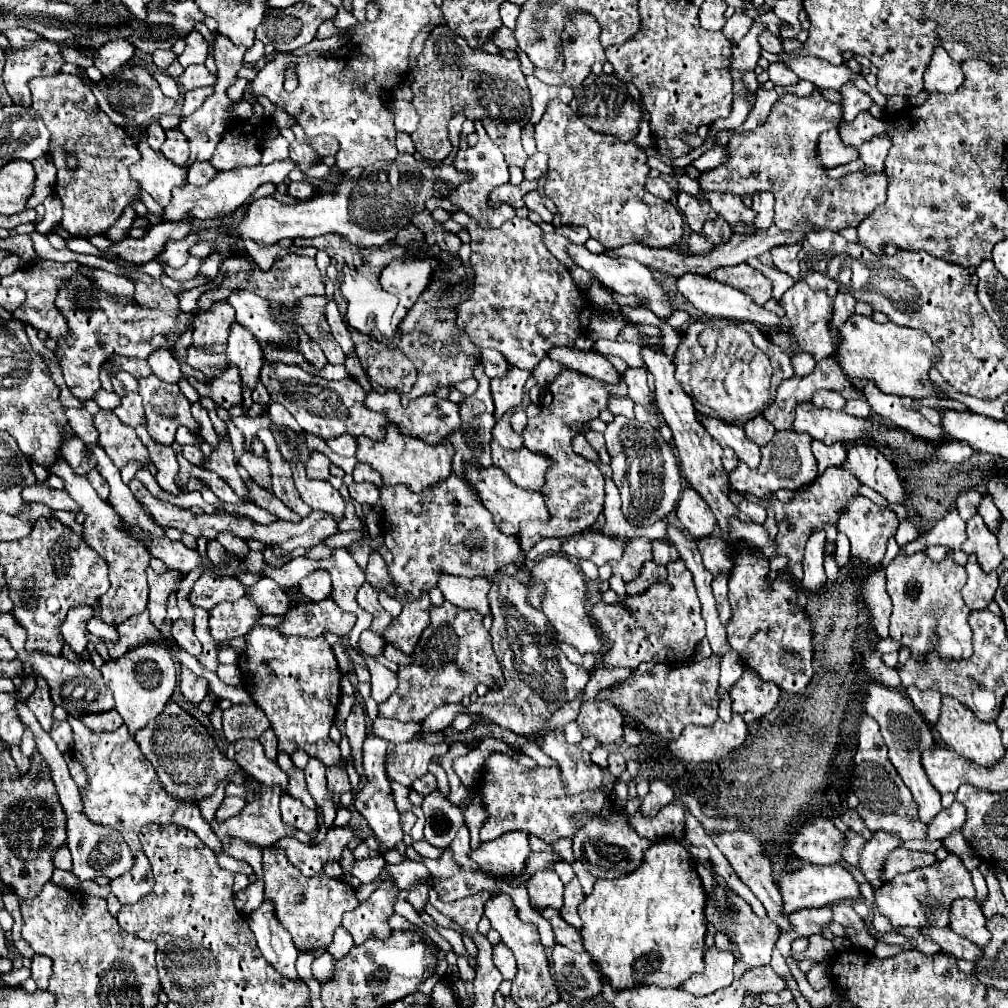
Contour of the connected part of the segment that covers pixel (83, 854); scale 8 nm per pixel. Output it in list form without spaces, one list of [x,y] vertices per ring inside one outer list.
[[[16,703],[16,711],[22,719],[22,723],[26,727],[30,727],[36,735],[36,743],[38,743],[38,751],[44,755],[44,759],[48,761],[50,769],[52,769],[52,779],[58,787],[58,795],[60,795],[60,803],[64,807],[64,813],[68,817],[68,849],[72,853],[74,859],[74,867],[72,873],[78,877],[79,880],[95,880],[102,875],[110,877],[109,879],[116,879],[120,875],[124,875],[126,871],[132,869],[134,865],[134,855],[130,851],[130,847],[126,845],[126,841],[120,837],[120,833],[112,827],[104,827],[100,823],[88,821],[88,817],[84,815],[84,805],[82,805],[82,797],[78,793],[78,787],[74,783],[74,779],[68,773],[68,765],[62,757],[62,753],[58,751],[56,743],[50,739],[50,735],[40,727],[40,723],[36,721],[36,717],[28,711],[26,703]]]

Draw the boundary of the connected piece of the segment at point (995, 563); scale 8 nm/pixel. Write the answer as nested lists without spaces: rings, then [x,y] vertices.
[[[976,515],[968,521],[966,531],[968,531],[968,539],[962,545],[962,551],[966,555],[974,553],[980,567],[982,567],[982,571],[986,571],[986,573],[1000,569],[1000,565],[1004,561],[1004,555],[998,549],[996,535],[986,527],[986,523],[982,521],[980,515]]]

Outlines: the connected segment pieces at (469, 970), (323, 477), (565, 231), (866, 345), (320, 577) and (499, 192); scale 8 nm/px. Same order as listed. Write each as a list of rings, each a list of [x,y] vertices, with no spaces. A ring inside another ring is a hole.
[[[464,956],[457,957],[457,966],[459,969],[458,979],[465,982],[472,982],[475,977],[475,970],[472,968]]]
[[[312,453],[310,461],[306,463],[306,475],[310,479],[320,479],[320,481],[328,481],[330,479],[330,459],[324,453]]]
[[[560,225],[560,227],[556,227],[556,233],[560,233],[560,235],[564,235],[566,239],[570,239],[572,243],[578,243],[578,245],[584,245],[588,239],[590,239],[590,233],[588,233],[588,229],[584,229],[584,227],[572,227],[572,225]]]
[[[854,315],[844,327],[840,327],[840,335],[842,343],[836,357],[850,379],[874,379],[884,393],[894,393],[898,397],[944,397],[942,389],[928,377],[928,371],[934,367],[940,353],[924,331],[898,327],[892,321],[880,325],[868,317]]]
[[[314,571],[300,583],[300,591],[310,601],[322,601],[330,597],[330,575],[326,571]]]
[[[522,181],[520,185],[512,185],[512,183],[506,183],[506,185],[500,185],[496,187],[492,193],[490,193],[490,205],[512,205],[514,209],[518,207],[524,207],[524,201],[522,197],[530,191],[534,191],[538,185],[538,181]]]

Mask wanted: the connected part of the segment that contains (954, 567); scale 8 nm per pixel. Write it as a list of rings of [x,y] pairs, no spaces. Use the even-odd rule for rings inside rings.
[[[910,519],[900,522],[895,538],[900,547],[896,559],[886,567],[888,595],[892,599],[890,637],[902,641],[912,649],[912,655],[922,657],[930,649],[936,649],[942,657],[960,659],[972,655],[972,629],[968,625],[970,609],[962,601],[962,587],[966,581],[966,569],[952,559],[934,561],[924,551],[906,555],[903,547],[909,536],[918,536],[919,530]]]

